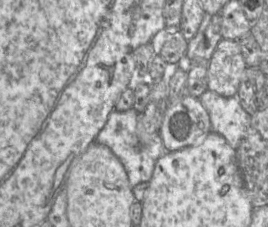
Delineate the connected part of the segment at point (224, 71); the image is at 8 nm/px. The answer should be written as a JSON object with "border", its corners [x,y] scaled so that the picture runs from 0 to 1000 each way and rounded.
{"border":[[[828,167],[772,291],[776,392],[832,423],[881,423],[922,286],[888,176]]]}

